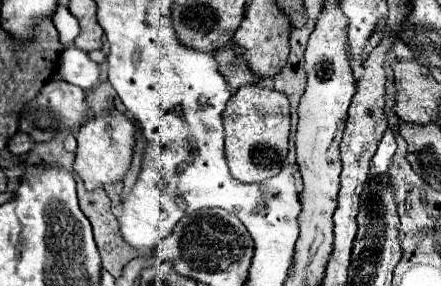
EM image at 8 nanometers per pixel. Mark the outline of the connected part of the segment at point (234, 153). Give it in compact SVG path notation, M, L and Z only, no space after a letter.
M243 85L227 101L223 115L225 127L225 159L229 173L237 181L263 183L281 171L281 163L289 145L289 99L275 89L261 89L257 85Z

